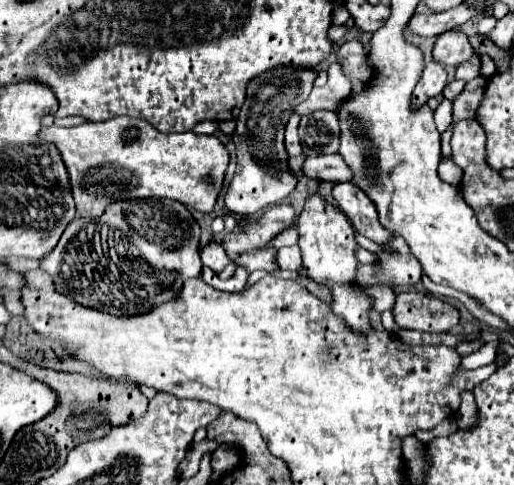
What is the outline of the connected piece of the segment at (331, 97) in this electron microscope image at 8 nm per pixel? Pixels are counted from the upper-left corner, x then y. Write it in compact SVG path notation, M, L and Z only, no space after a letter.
M331 63L327 73L329 73L327 85L315 87L311 95L301 103L301 107L295 109L297 115L307 115L309 111L317 111L317 109L335 109L343 99L351 95L351 81L343 75L337 63Z

